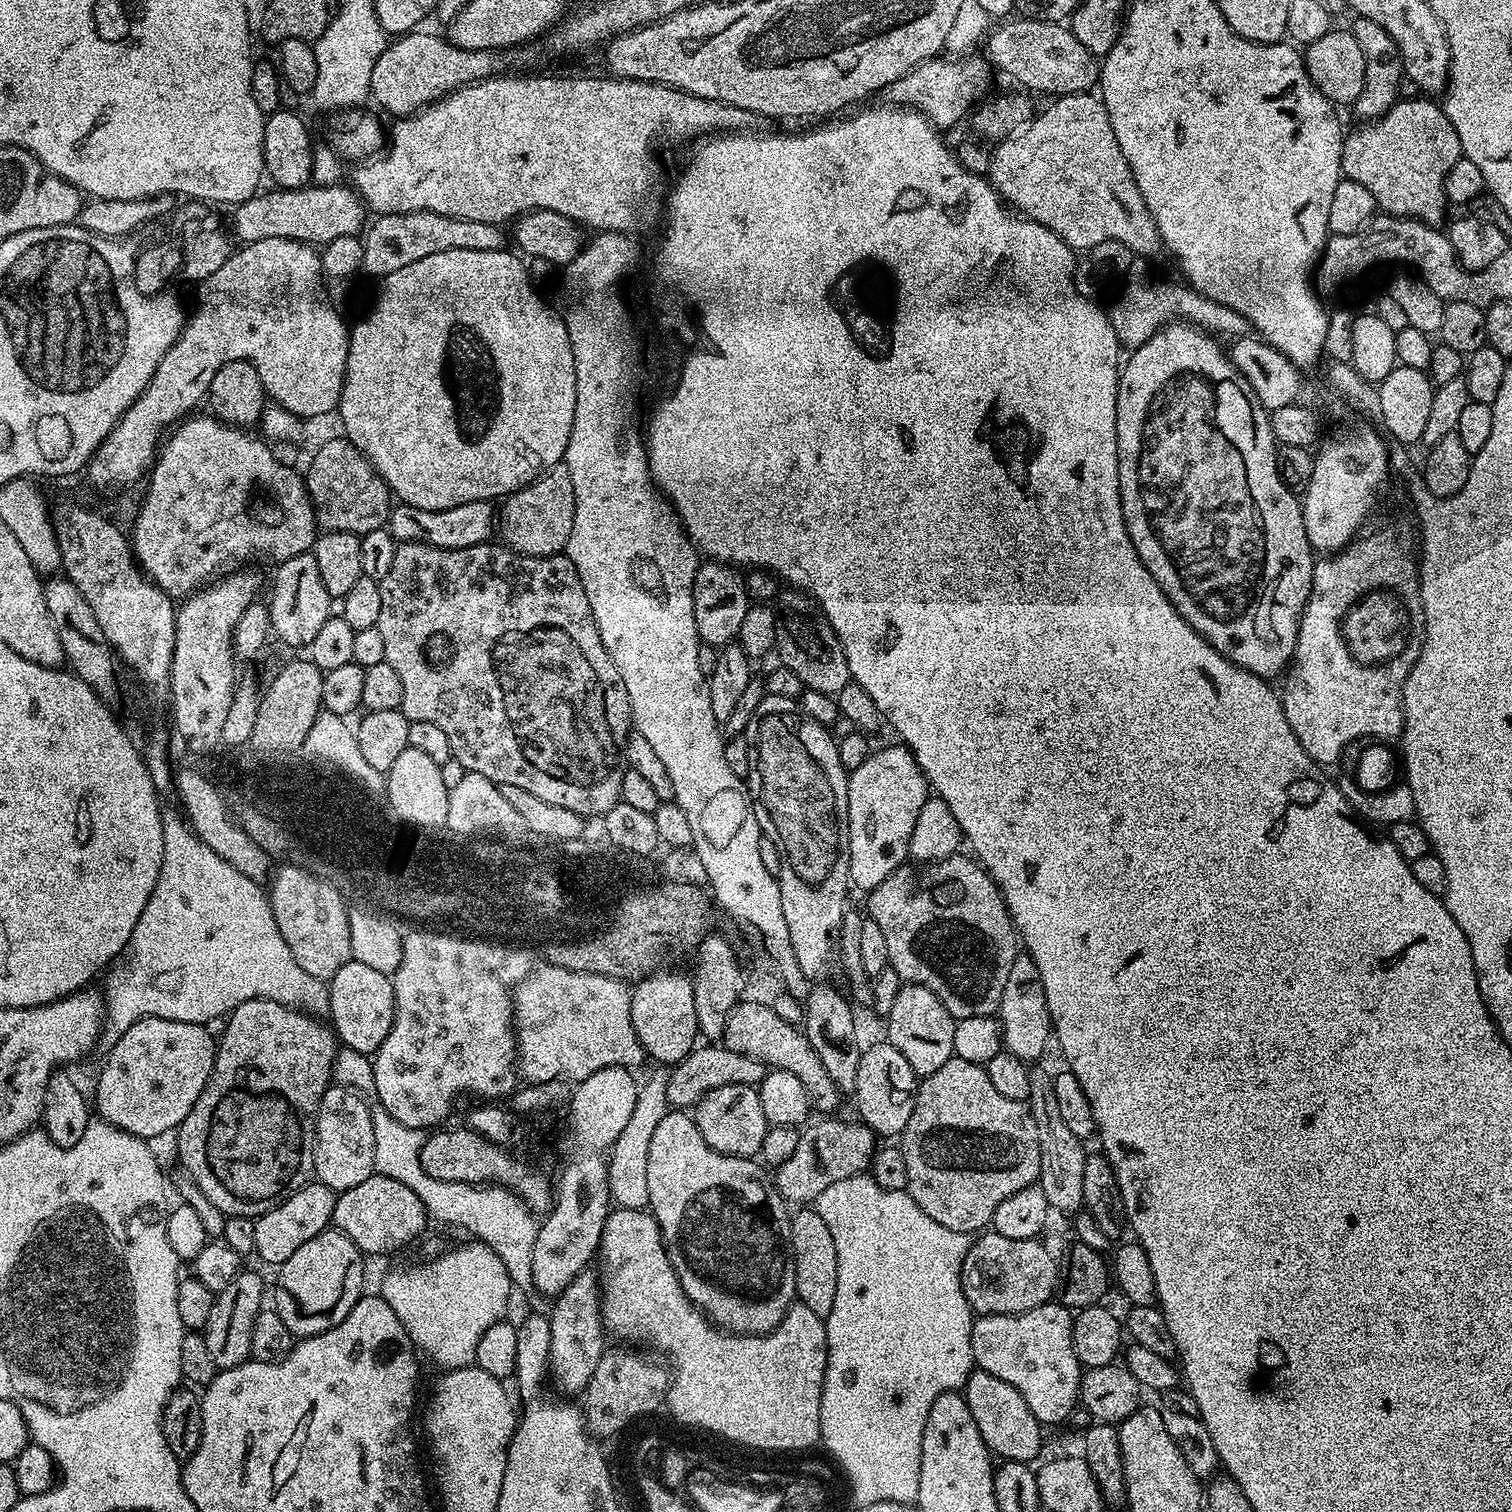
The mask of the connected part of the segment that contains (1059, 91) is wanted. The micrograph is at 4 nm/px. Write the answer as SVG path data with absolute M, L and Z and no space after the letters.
M1015 19L987 35L985 53L995 69L1002 70L1033 93L1044 92L1053 97L1089 92L1099 83L1097 57L1078 42L1069 27L1049 20Z

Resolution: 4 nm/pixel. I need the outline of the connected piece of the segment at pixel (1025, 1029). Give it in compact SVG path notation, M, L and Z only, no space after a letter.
M1018 954L1014 963L1010 966L1010 974L1006 977L1006 990L1002 990L1002 998L998 1009L1000 1029L1004 1035L1004 1048L1010 1054L1014 1054L1019 1060L1033 1062L1048 1048L1048 1040L1053 1039L1052 1019L1050 1010L1046 1006L1046 990L1042 990L1042 977L1038 974L1038 966L1034 966L1034 958L1026 954Z

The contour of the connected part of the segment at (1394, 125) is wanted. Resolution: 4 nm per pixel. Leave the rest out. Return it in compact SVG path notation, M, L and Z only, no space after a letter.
M1397 99L1396 105L1377 120L1361 123L1344 138L1340 171L1347 179L1366 186L1374 194L1381 213L1411 216L1424 224L1445 223L1444 183L1450 166L1462 159L1458 134L1450 126L1443 107L1435 99Z

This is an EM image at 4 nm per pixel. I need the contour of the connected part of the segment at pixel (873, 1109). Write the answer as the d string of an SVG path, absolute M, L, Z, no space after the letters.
M872 1044L861 1051L854 1099L856 1108L860 1111L859 1119L877 1137L896 1138L903 1133L906 1122L910 1122L910 1114L914 1114L917 1087L916 1072L910 1070L910 1062L906 1062L906 1058L902 1058L902 1054L898 1054L892 1044Z

